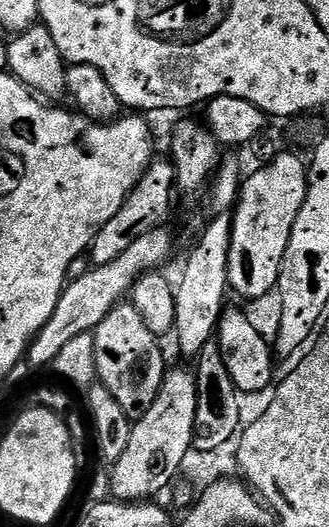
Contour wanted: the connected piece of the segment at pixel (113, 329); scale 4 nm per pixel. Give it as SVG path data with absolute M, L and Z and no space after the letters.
M129 302L118 304L97 326L93 333L95 341L93 350L97 358L95 375L98 383L113 398L117 398L117 406L125 410L125 414L132 418L143 416L149 406L153 406L153 398L163 385L163 373L167 371L168 361L163 361L163 352L159 349L160 337L154 336L141 322L141 314Z

